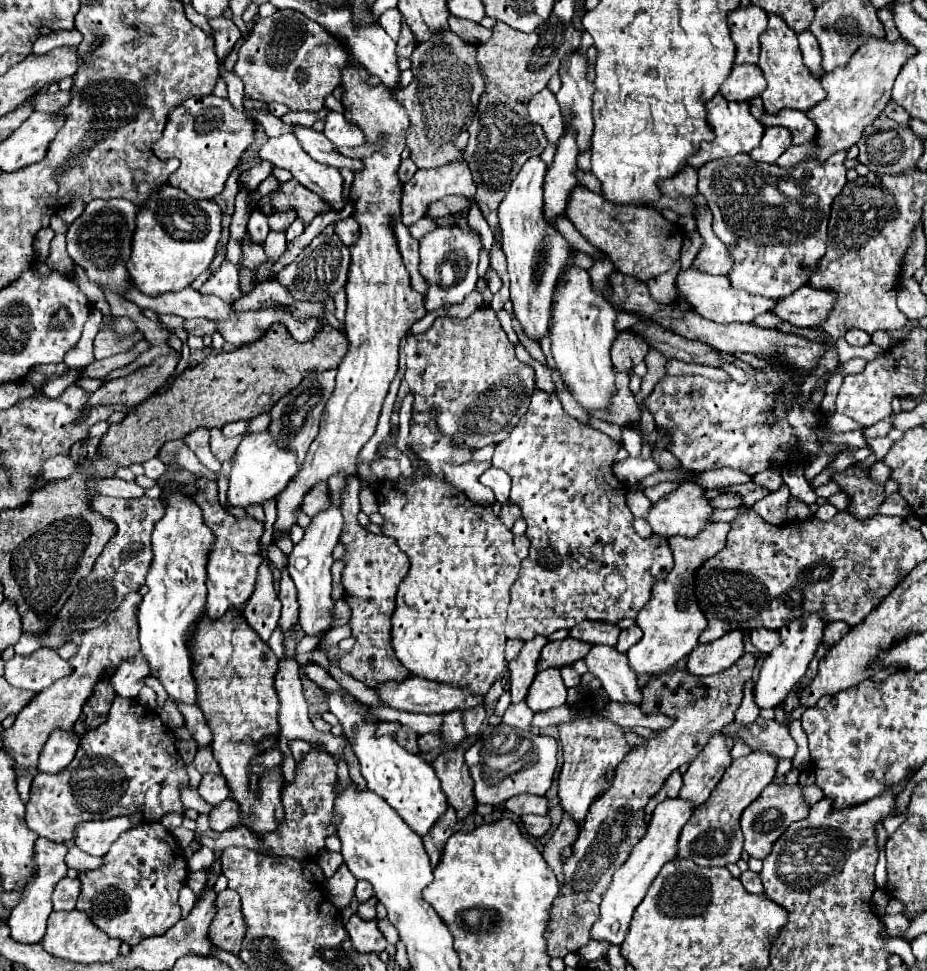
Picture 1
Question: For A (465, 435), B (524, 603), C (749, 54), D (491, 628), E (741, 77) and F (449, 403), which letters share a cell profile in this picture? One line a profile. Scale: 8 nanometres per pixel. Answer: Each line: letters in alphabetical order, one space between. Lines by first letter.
A F
B
C
D
E

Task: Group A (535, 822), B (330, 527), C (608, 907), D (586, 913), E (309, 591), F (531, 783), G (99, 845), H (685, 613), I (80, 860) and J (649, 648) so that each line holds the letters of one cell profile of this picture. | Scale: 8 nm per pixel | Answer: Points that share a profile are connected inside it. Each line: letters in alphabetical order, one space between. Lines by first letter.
A
B E
C
D
F
G
H J
I

